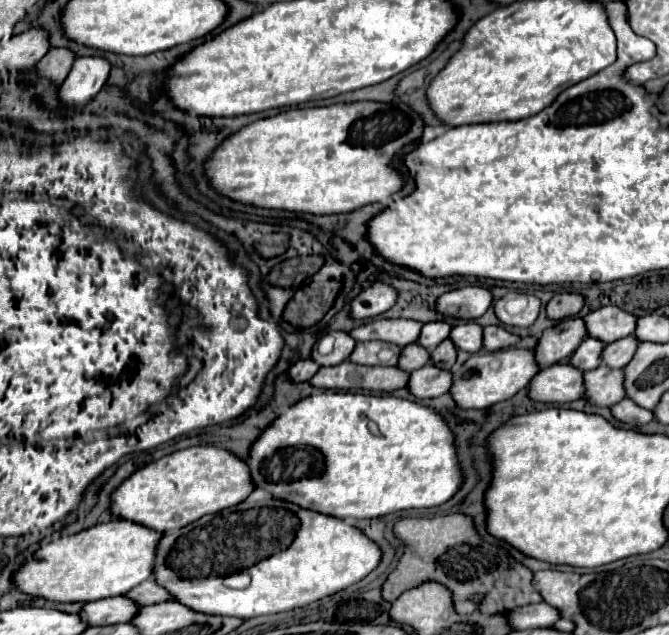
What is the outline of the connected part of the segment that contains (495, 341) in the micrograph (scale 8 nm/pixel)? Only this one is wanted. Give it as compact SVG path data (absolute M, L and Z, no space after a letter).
M486 326L484 328L484 350L488 350L488 352L512 348L518 340L520 340L518 336L510 334L502 326Z

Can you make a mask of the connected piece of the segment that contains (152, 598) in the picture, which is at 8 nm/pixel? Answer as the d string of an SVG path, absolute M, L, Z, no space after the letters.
M146 580L144 584L138 584L136 588L132 588L132 592L126 592L124 596L130 598L136 606L148 606L170 600L168 592L164 592L164 588L160 588L154 580Z

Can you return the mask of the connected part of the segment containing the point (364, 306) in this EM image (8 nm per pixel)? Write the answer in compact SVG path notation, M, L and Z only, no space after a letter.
M374 284L366 290L362 290L352 302L350 302L350 318L364 320L374 318L386 312L396 302L396 290L392 290L386 284Z

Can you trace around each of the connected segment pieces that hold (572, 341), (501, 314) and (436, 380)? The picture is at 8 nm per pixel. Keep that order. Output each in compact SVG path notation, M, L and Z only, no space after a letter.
M566 318L560 320L556 326L546 328L534 348L536 364L540 368L546 368L568 358L584 340L584 330L586 326L580 318Z
M528 296L528 306L526 306L526 310L520 312L520 314L516 314L516 316L508 314L506 308L504 308L504 304L506 304L506 298L496 300L496 302L494 302L494 314L496 314L498 320L500 320L502 324L506 324L506 326L528 328L528 326L534 324L534 320L536 320L538 314L540 314L540 300L538 300L536 296Z
M426 364L424 368L410 374L408 390L416 398L436 398L448 392L452 384L452 374L436 368L434 364Z

